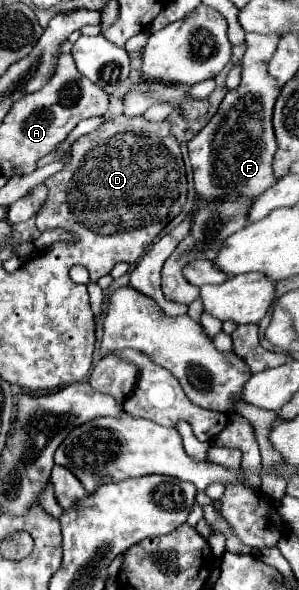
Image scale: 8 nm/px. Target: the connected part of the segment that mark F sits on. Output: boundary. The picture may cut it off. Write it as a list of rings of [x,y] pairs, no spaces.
[[[246,34],[244,72],[238,88],[228,90],[210,122],[188,142],[190,162],[194,168],[196,200],[218,202],[220,198],[254,200],[260,192],[276,182],[272,160],[276,154],[276,136],[272,128],[272,110],[280,94],[276,78],[268,74],[268,62],[278,46],[280,36]]]

